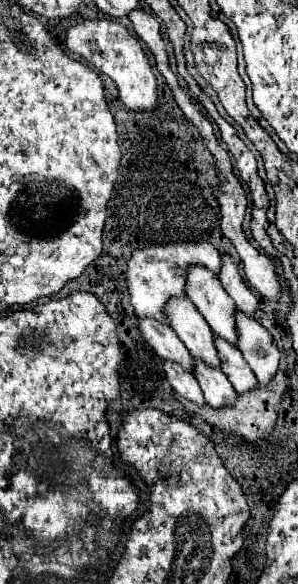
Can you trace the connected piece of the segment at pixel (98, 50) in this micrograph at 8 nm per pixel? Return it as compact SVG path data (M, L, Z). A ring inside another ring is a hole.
M108 19L78 23L68 29L66 47L70 53L88 61L96 71L114 79L118 93L120 93L120 101L130 111L154 113L160 109L158 89L156 89L158 83L156 83L156 77L154 77L152 67L148 63L148 57L146 57L142 45L138 43L138 39L134 35L130 35L122 23L108 21Z

